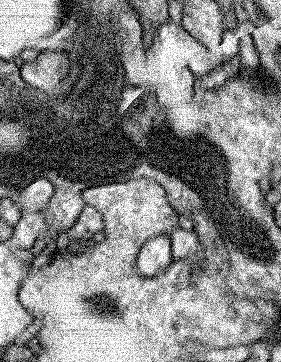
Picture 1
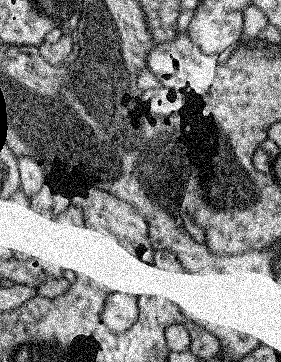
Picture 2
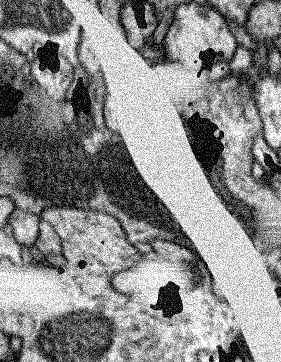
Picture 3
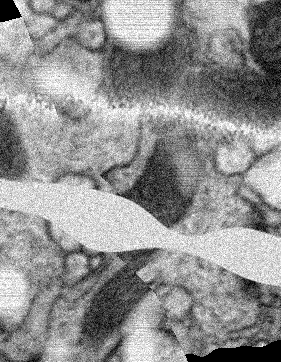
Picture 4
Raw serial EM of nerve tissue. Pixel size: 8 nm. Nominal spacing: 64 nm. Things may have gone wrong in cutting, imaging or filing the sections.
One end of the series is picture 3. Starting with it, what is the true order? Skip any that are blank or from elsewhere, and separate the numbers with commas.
3, 1, 4, 2

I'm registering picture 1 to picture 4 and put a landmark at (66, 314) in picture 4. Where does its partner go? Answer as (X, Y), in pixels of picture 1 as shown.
(236, 273)

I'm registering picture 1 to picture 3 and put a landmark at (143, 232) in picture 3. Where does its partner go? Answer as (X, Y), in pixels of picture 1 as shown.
(179, 192)

